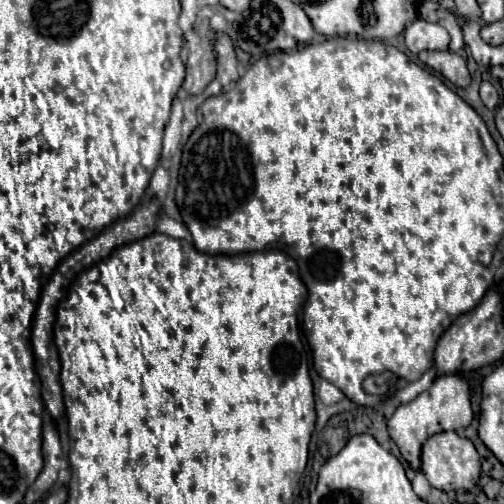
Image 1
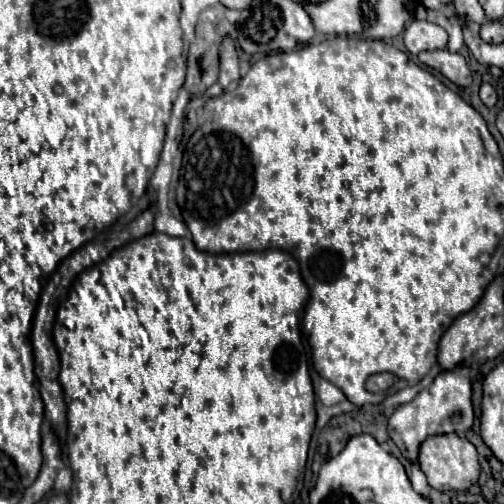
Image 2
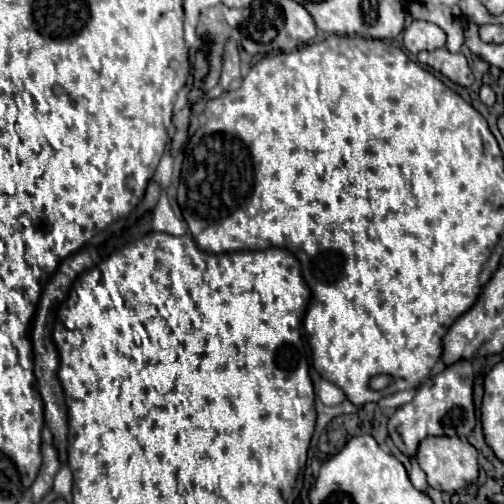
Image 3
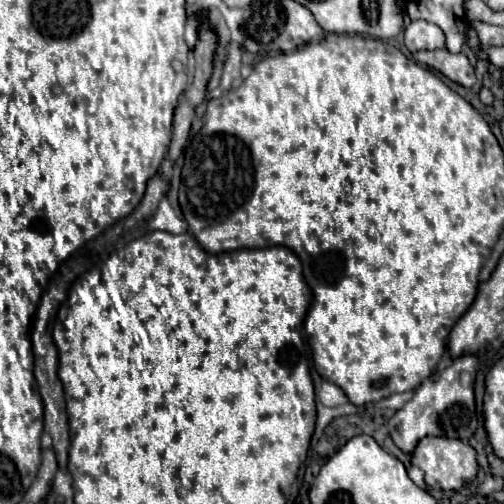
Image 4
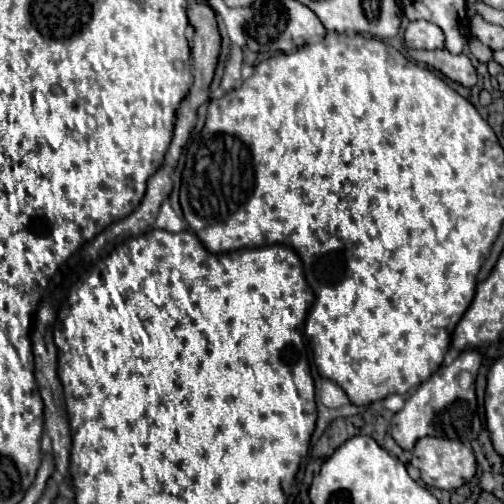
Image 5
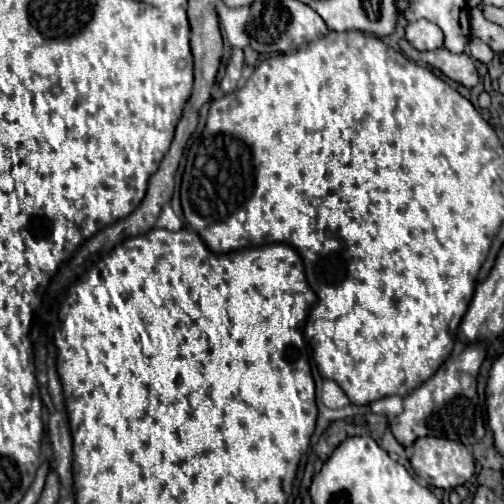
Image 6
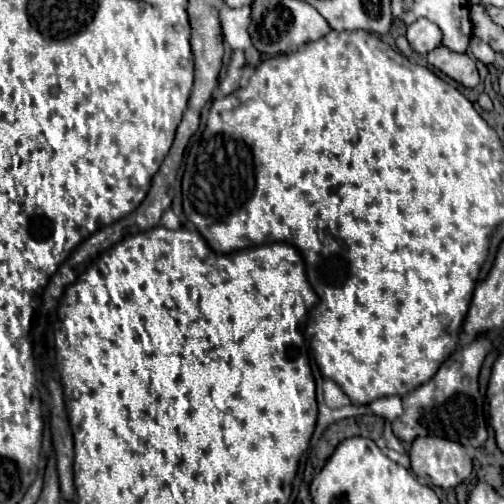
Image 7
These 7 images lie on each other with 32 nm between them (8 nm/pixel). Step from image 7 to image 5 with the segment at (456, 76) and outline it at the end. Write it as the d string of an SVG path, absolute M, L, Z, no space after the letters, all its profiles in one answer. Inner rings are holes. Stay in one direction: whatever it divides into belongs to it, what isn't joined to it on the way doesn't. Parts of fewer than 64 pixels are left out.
M446 48L440 50L416 50L410 52L410 56L416 62L424 62L430 68L440 70L444 76L448 76L450 80L462 84L462 86L474 86L478 82L476 76L476 68L472 66L470 58L466 54L450 54Z

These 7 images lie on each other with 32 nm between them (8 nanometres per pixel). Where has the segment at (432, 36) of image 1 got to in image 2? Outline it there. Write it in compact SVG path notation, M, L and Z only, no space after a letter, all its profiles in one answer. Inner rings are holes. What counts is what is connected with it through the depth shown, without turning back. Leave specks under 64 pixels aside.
M412 20L412 24L404 30L404 46L412 54L418 54L422 50L446 48L446 42L448 42L446 30L426 20Z

